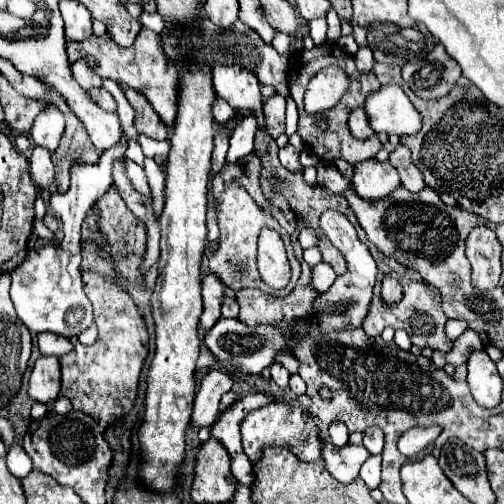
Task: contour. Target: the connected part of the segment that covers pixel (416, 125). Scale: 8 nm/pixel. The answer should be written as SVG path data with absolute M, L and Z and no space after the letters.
M386 85L366 97L364 111L376 133L412 135L420 129L420 115L400 85Z

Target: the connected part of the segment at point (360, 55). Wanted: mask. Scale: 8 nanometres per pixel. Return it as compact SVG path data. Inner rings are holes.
M368 47L358 49L358 53L354 55L354 61L356 61L356 67L358 67L360 73L368 73L368 71L372 71L374 57L372 57L372 51L370 51Z

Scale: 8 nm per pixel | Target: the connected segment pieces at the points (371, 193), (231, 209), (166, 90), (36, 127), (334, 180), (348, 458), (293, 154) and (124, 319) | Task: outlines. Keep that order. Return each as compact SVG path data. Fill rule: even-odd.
M366 159L354 165L352 185L362 199L382 199L400 187L400 175L390 165L390 161Z
M232 183L232 187L228 187L228 191L224 191L224 195L222 195L222 205L218 209L218 227L220 227L220 247L214 253L210 253L206 249L206 255L208 255L208 261L210 261L210 269L222 279L222 283L226 287L230 287L234 291L240 291L244 288L260 289L260 291L270 293L274 297L286 297L294 289L294 285L296 285L296 281L300 277L300 263L296 261L296 257L292 253L288 233L278 225L278 221L272 215L268 215L266 211L262 211L254 203L254 199L242 187L238 187L236 183ZM262 227L270 227L270 229L276 229L276 231L280 229L282 231L280 235L282 235L282 241L286 245L286 253L288 253L290 267L292 267L290 283L286 287L282 287L282 289L268 287L262 281L259 271L256 269L256 237L258 237L258 233L260 233Z
M142 25L142 29L138 31L138 35L130 47L118 45L108 33L104 33L100 37L90 37L84 43L68 43L66 47L68 47L70 63L74 63L76 59L86 59L100 77L114 79L114 81L124 83L124 85L140 91L142 95L146 95L148 101L152 103L152 107L156 109L156 113L160 115L160 119L166 123L166 127L172 129L172 119L176 117L176 79L178 79L180 71L178 71L176 63L172 59L168 59L168 55L164 53L162 35L150 31Z
M48 105L32 123L32 129L30 129L30 137L36 145L40 147L46 147L50 153L58 147L58 141L62 137L62 131L64 131L64 115Z
M334 163L317 165L317 184L332 191L332 193L338 193L338 195L350 187L350 181L340 175L340 171L336 169Z
M322 441L320 455L326 471L334 479L338 479L340 483L352 483L358 477L358 471L370 453L366 451L364 445L348 443L344 447L336 447L328 441Z
M290 143L280 149L280 161L282 161L282 165L284 165L286 169L290 169L290 171L302 171L302 169L304 169L304 167L298 163L298 151L296 151Z
M84 271L82 283L84 293L94 307L98 339L88 347L76 345L72 353L60 357L62 395L72 401L76 411L84 411L96 421L114 423L134 405L140 369L148 355L148 331L134 301L114 279Z

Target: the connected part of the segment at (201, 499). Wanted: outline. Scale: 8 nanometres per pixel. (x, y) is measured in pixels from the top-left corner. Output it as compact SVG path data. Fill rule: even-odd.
M208 439L198 451L192 485L194 503L228 503L236 487L238 481L232 475L230 455L226 447L216 439Z

